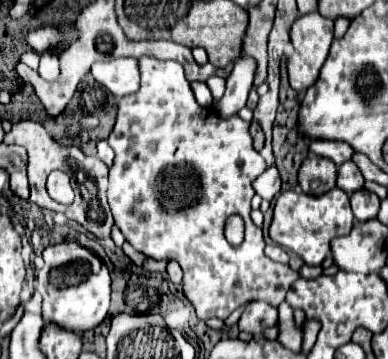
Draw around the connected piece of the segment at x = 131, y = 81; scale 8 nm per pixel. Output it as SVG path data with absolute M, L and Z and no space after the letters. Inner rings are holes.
M114 59L114 61L96 61L92 65L92 77L104 85L116 97L130 95L140 85L140 71L136 59Z

